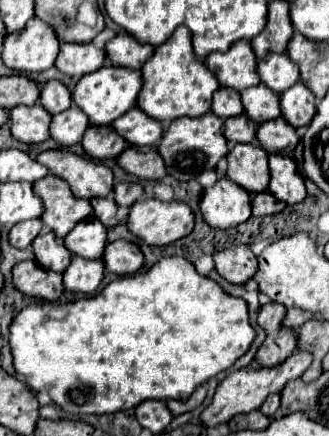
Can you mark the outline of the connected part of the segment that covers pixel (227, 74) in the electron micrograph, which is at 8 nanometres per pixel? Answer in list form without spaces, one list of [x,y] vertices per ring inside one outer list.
[[[247,40],[235,42],[227,52],[209,54],[209,58],[205,58],[205,64],[217,76],[221,86],[245,90],[259,84],[257,58]]]

